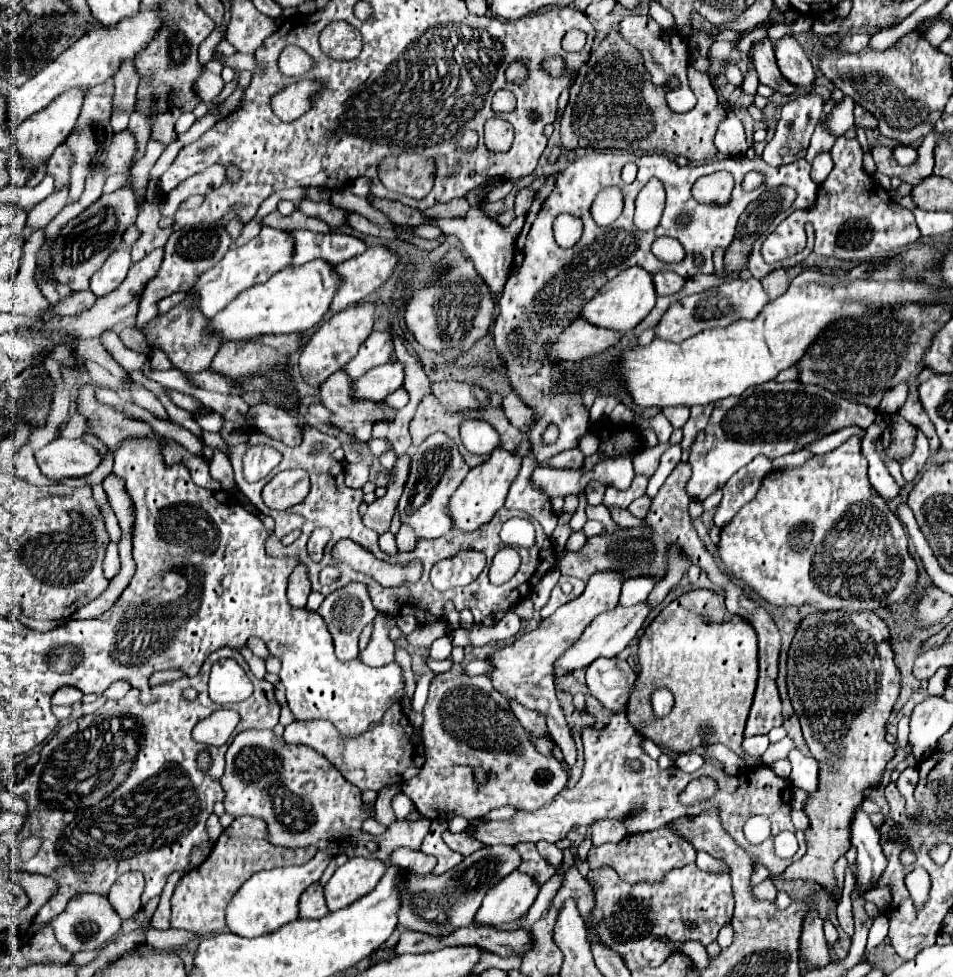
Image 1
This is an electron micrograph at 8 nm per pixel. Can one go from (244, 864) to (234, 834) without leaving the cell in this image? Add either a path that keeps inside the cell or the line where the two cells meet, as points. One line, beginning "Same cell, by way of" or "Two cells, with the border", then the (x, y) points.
Same cell, by way of (247, 863)

